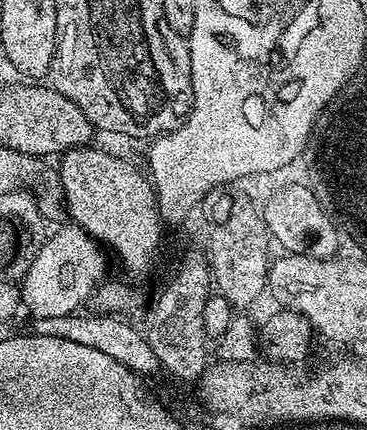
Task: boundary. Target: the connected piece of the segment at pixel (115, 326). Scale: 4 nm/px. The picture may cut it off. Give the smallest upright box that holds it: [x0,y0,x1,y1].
[29,312,162,376]

